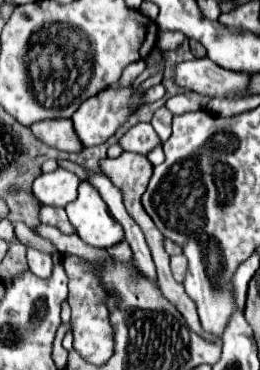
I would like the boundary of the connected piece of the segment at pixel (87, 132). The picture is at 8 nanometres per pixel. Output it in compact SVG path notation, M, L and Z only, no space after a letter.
M108 87L98 95L86 99L78 111L72 115L74 131L84 147L94 147L104 143L110 135L116 133L118 125L126 121L132 113L130 95L132 87L114 89Z

